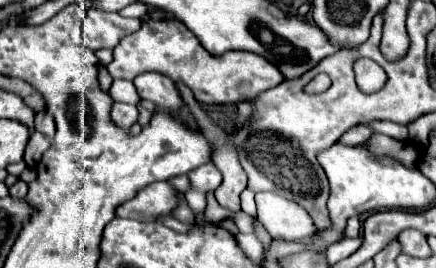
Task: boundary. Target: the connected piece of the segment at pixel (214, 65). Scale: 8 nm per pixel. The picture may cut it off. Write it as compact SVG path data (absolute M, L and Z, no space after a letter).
M178 20L142 22L138 32L128 34L114 48L114 60L108 64L108 70L112 78L124 80L132 80L142 72L166 74L174 82L184 82L194 92L194 98L202 104L234 104L238 100L252 102L260 92L284 82L280 70L254 52L232 50L222 56L204 52L204 46L194 36L194 32L188 32L188 28L184 28L184 24Z

